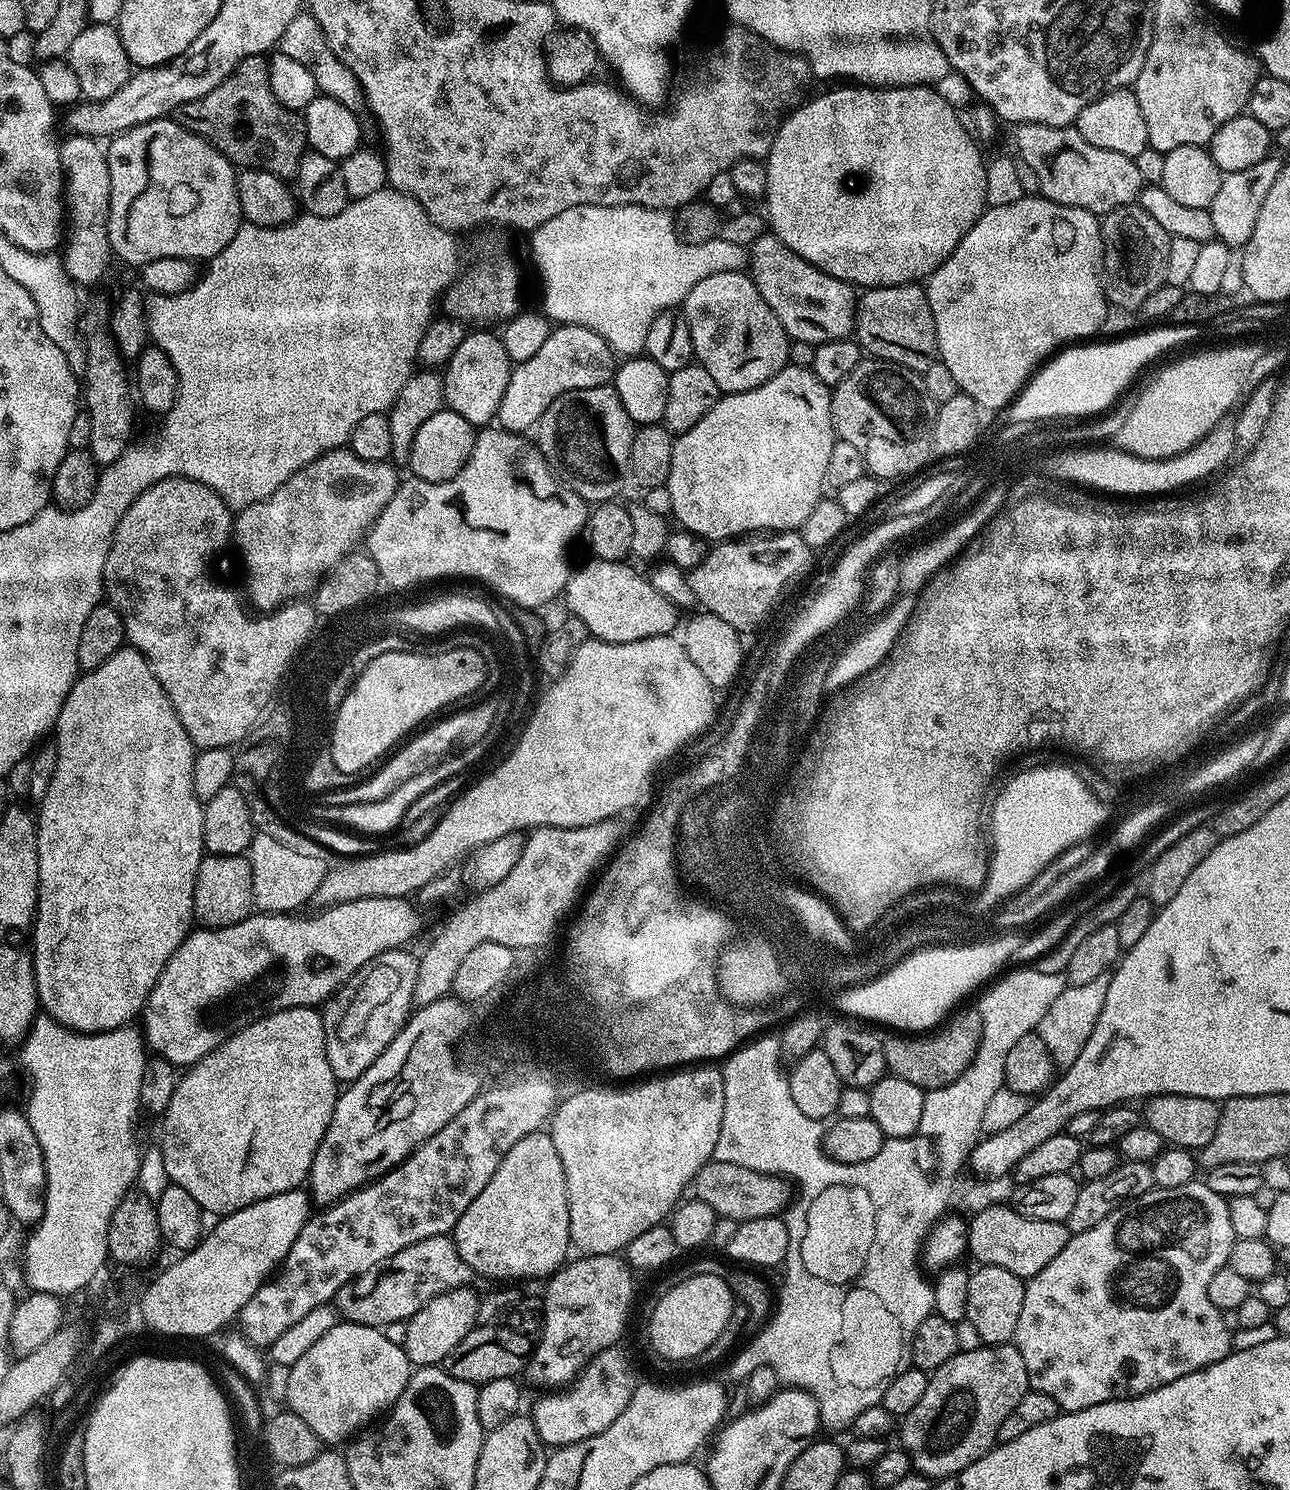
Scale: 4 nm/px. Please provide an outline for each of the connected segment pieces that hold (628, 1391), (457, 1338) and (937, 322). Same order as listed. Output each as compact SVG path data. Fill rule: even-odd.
M619 1347L608 1348L592 1357L580 1370L579 1376L570 1386L556 1390L553 1396L544 1396L530 1412L530 1419L536 1425L536 1432L545 1446L563 1446L579 1440L602 1434L630 1402L638 1383L626 1357Z
M465 1286L438 1294L438 1298L422 1306L422 1310L418 1310L406 1321L402 1347L413 1366L443 1365L454 1346L458 1346L458 1342L462 1342L462 1338L466 1338L466 1334L470 1334L477 1327L476 1315L481 1297L475 1296L472 1290Z
M1024 194L1020 200L1009 205L989 207L973 226L958 242L958 246L942 262L942 266L933 272L926 281L926 291L930 310L934 314L934 326L936 327L936 351L939 363L950 370L954 377L957 389L963 395L976 400L981 409L990 408L1007 409L1012 401L1020 395L1030 377L1055 353L1073 342L1083 341L1085 338L1092 338L1096 331L1104 324L1104 315L1110 312L1110 305L1107 296L1104 295L1104 238L1102 235L1102 224L1093 213L1081 208L1071 208L1065 204L1055 204L1042 195Z

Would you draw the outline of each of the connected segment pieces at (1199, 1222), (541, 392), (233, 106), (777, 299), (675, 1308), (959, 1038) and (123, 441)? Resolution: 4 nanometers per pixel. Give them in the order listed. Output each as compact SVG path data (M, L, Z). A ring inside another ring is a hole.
M1195 1179L1186 1186L1173 1188L1153 1187L1151 1192L1142 1194L1137 1200L1129 1200L1114 1209L1102 1222L1098 1222L1090 1230L1069 1235L1066 1246L1052 1261L1042 1266L1038 1274L1034 1274L1024 1285L1022 1298L1022 1314L1018 1318L1018 1330L1014 1343L1018 1354L1022 1354L1022 1362L1026 1362L1028 1387L1031 1391L1050 1394L1054 1402L1058 1402L1061 1413L1086 1410L1090 1406L1098 1406L1102 1402L1122 1400L1125 1397L1141 1396L1153 1392L1155 1388L1166 1386L1186 1374L1194 1374L1222 1358L1232 1351L1230 1324L1226 1321L1225 1313L1216 1309L1210 1302L1210 1294L1206 1294L1206 1286L1210 1286L1210 1278L1218 1269L1228 1263L1228 1255L1233 1244L1237 1241L1234 1226L1230 1226L1230 1210L1228 1201L1223 1196L1214 1194L1207 1182Z
M561 324L553 327L550 338L546 338L545 344L538 350L538 354L526 358L526 362L515 365L510 374L510 382L506 386L506 394L502 394L500 408L496 411L496 420L499 427L507 432L527 433L527 428L535 429L539 425L540 419L546 414L550 402L554 402L564 392L570 390L582 390L583 388L593 388L609 383L614 376L614 353L612 347L594 330L586 330L582 326L573 324Z
M264 56L246 58L210 94L186 102L178 110L178 122L186 130L213 144L237 169L269 172L281 178L295 177L308 148L303 119L274 98L270 90L268 62Z
M771 234L760 236L750 247L750 275L758 294L774 310L792 340L825 344L827 340L843 340L853 335L856 326L858 292L845 280L834 278L818 266L806 262L790 246Z
M698 1274L679 1282L657 1299L648 1320L648 1340L664 1360L692 1360L716 1343L732 1317L734 1297L729 1281L723 1276Z
M979 1007L963 1008L953 1011L943 1026L927 1034L885 1035L883 1037L885 1069L891 1075L906 1078L906 1082L914 1082L914 1086L925 1090L941 1088L954 1082L972 1065L972 1059L982 1038Z
M89 359L82 372L82 400L90 418L90 442L88 453L96 459L97 465L113 464L121 454L129 451L132 440L132 398L130 376L124 373L123 359L96 360ZM84 375L84 376L83 376Z

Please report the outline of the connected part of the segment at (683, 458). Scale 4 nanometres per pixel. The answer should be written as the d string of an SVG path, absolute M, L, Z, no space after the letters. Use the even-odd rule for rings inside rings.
M785 366L774 378L767 380L762 386L745 392L733 392L721 395L720 401L690 430L679 433L672 442L672 457L670 458L670 474L666 487L670 490L672 516L677 520L679 527L685 532L692 532L702 536L709 542L731 541L733 538L743 537L746 534L760 534L763 528L770 530L799 530L806 522L810 510L825 495L826 462L830 458L830 450L837 442L837 435L832 427L832 392L829 385L823 384L812 373L811 368L797 368Z

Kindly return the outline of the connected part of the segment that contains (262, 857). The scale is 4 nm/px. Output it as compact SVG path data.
M261 832L253 835L246 855L252 867L252 903L264 914L292 914L303 909L300 907L311 901L330 867L327 859L297 854L290 846L282 846L282 842Z

